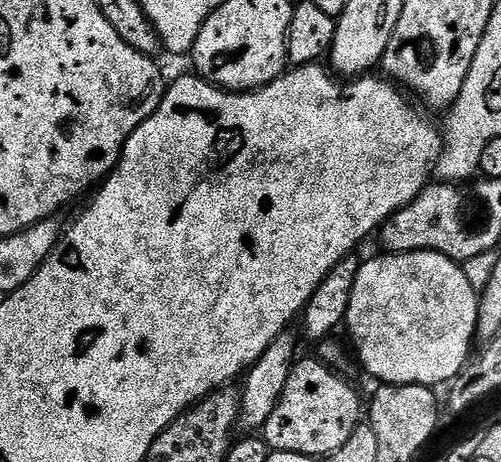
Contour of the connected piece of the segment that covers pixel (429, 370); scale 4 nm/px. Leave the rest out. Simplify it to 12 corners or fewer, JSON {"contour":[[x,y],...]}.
{"contour":[[439,253],[358,267],[345,332],[383,385],[445,386],[479,290]]}

